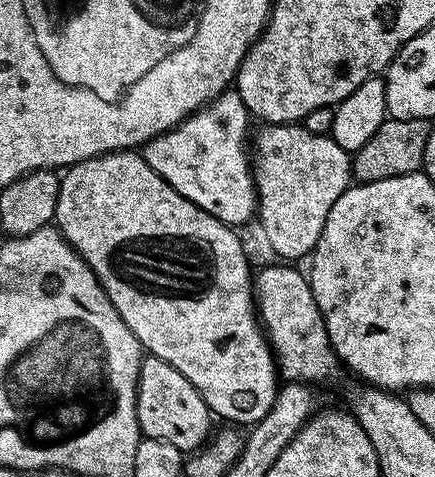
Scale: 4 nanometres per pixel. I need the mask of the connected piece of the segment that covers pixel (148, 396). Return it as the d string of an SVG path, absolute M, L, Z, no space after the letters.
M150 354L144 355L143 365L139 368L139 394L135 399L135 409L139 430L144 437L172 443L184 454L202 448L213 432L213 413L203 401L202 394L191 385L189 378L185 378L185 374Z

